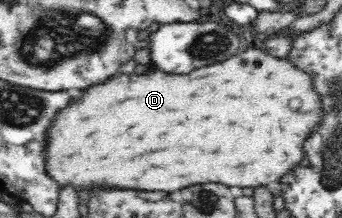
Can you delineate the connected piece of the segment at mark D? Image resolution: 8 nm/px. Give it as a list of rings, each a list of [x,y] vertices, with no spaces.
[[[253,44],[245,51],[240,51],[226,61],[220,61],[216,65],[208,65],[202,69],[194,69],[188,75],[170,75],[164,71],[152,71],[146,75],[114,75],[106,83],[88,87],[82,97],[74,99],[66,109],[62,109],[56,119],[52,121],[52,127],[47,129],[45,137],[45,172],[60,183],[58,187],[74,187],[78,191],[82,189],[94,189],[94,187],[114,187],[114,189],[138,189],[138,191],[178,191],[190,185],[200,183],[224,183],[228,187],[258,187],[268,185],[272,181],[278,181],[282,175],[286,175],[302,157],[302,143],[312,133],[314,125],[320,121],[322,109],[320,99],[316,97],[316,91],[312,89],[312,81],[308,75],[304,75],[300,69],[290,65],[287,59],[272,57],[262,48]]]

